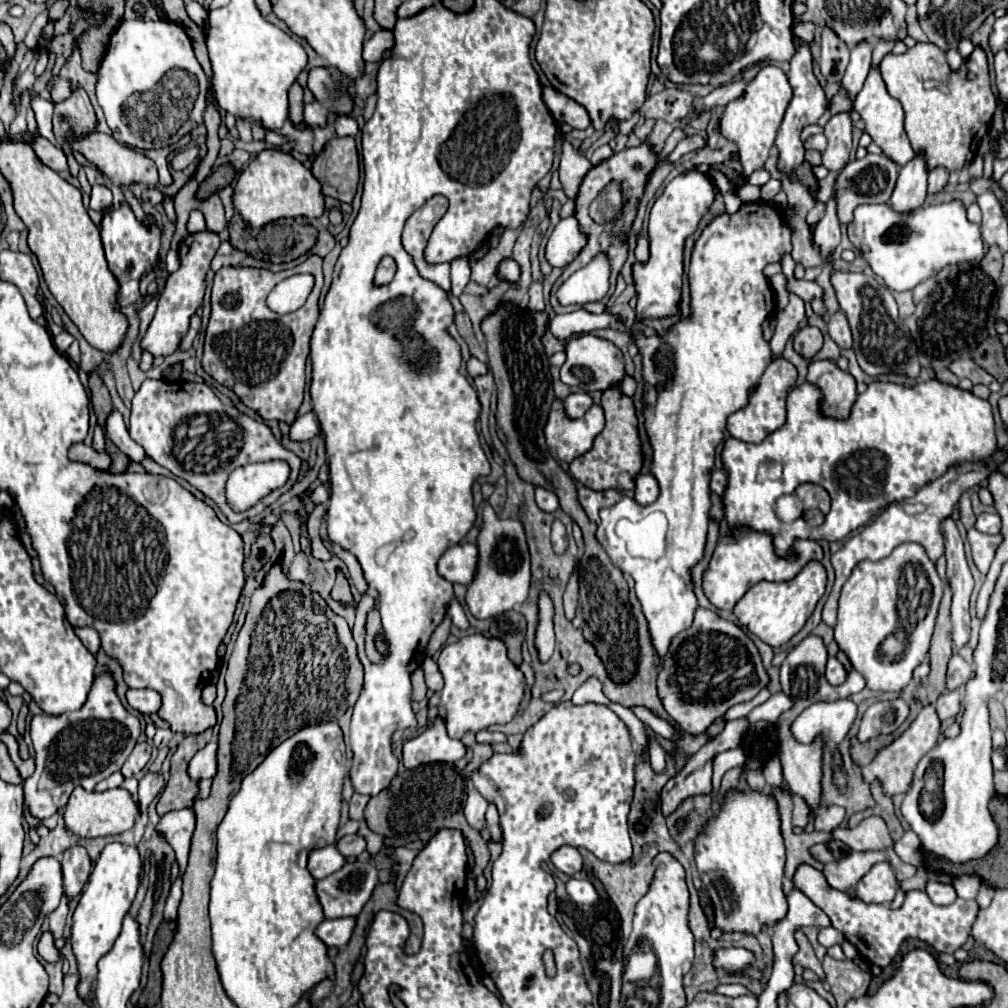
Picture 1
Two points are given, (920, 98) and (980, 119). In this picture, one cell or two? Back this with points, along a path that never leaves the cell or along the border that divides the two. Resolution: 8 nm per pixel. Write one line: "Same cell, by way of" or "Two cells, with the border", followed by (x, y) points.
Same cell, by way of (939, 103)

